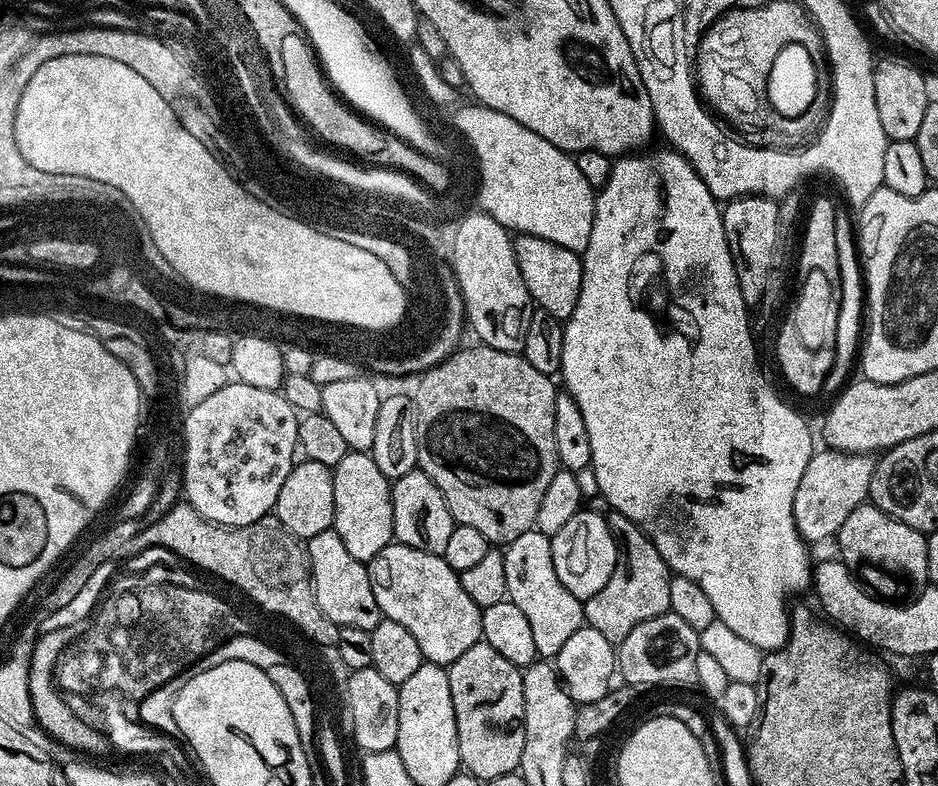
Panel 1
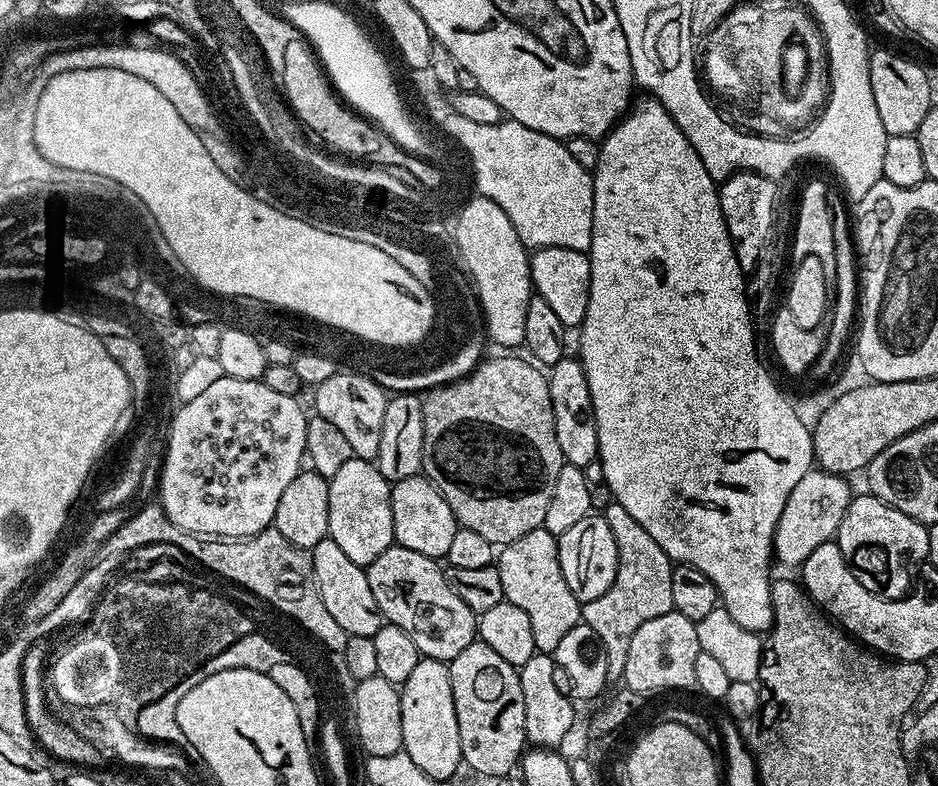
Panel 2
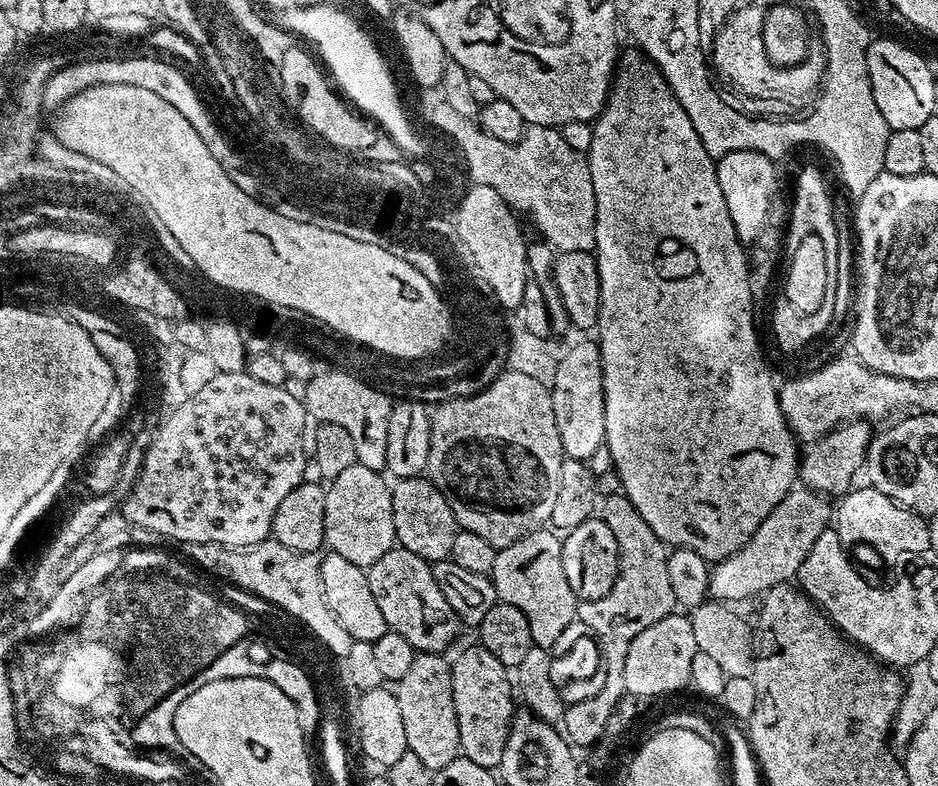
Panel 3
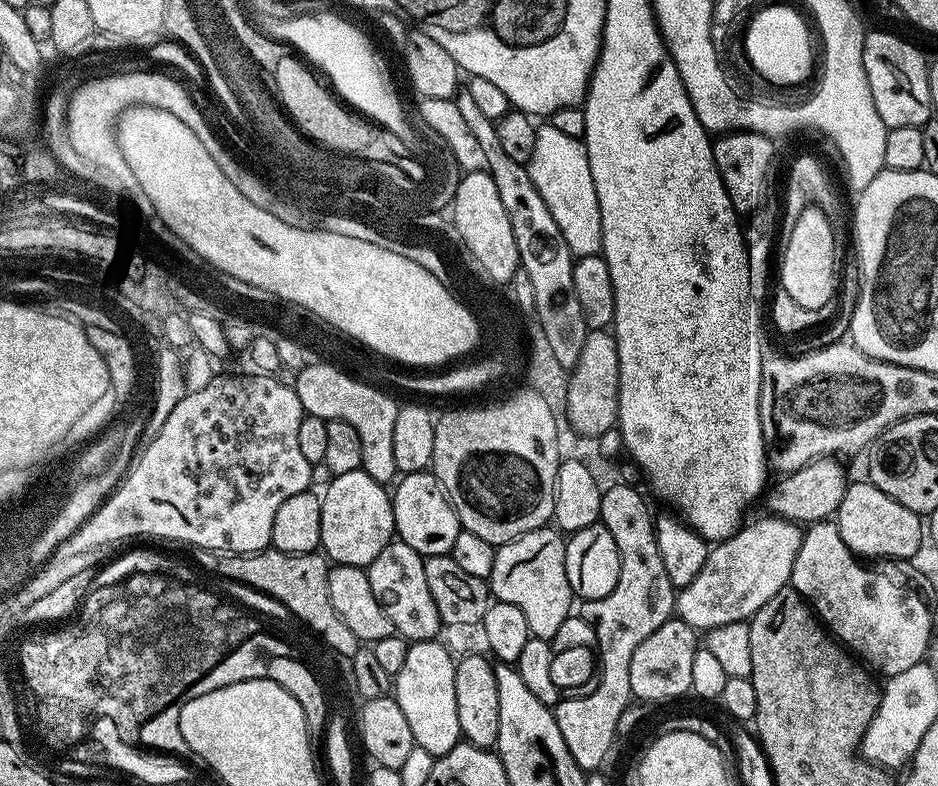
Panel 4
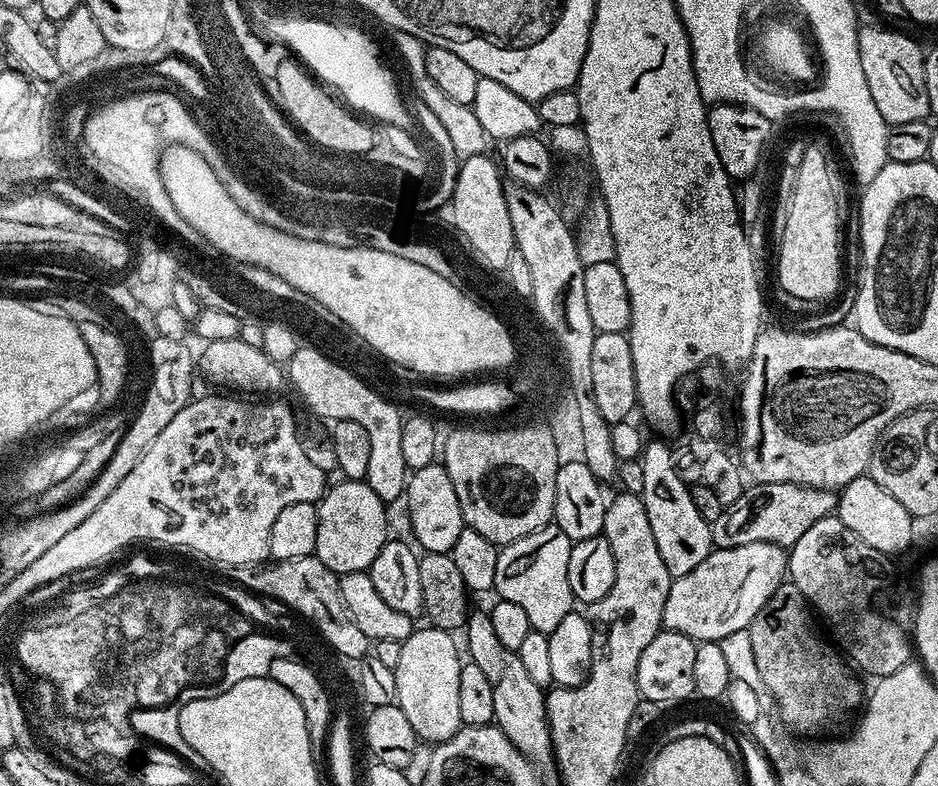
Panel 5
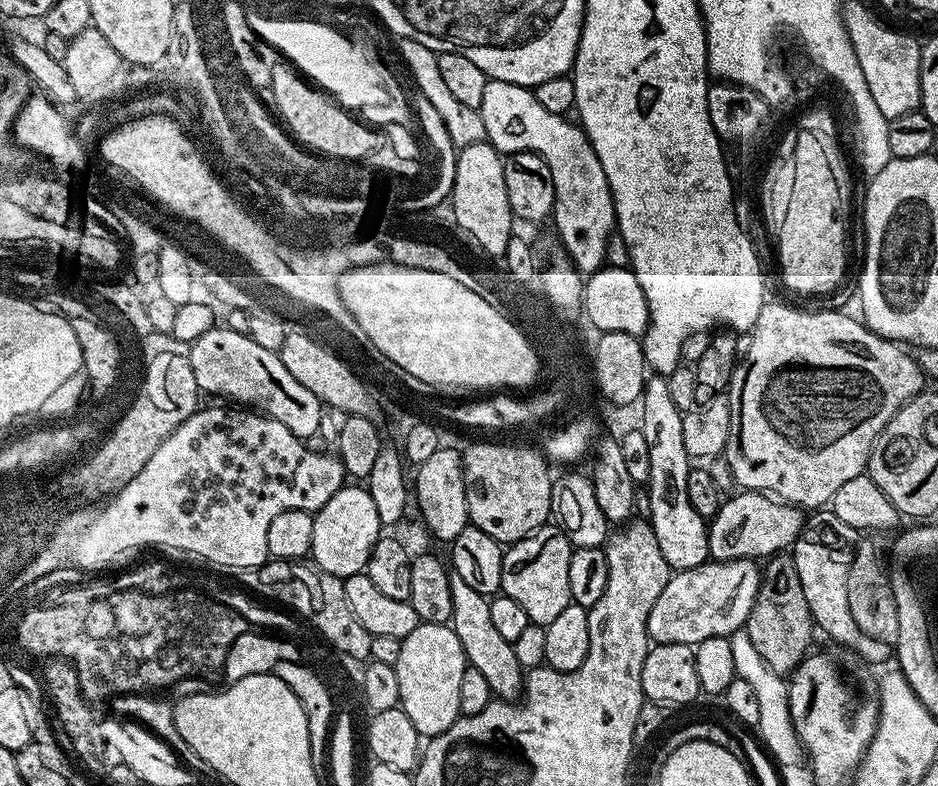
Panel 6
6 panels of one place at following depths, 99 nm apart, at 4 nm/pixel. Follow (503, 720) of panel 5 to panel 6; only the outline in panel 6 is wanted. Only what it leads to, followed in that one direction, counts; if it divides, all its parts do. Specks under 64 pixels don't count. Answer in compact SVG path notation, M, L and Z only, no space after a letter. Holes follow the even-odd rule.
M449 569L447 578L450 580L451 598L454 603L450 626L458 634L467 663L485 675L486 682L497 699L509 702L517 699L523 689L524 669L514 654L513 644L506 642L506 638L495 629L494 622L490 619L489 599L471 589L457 571Z

